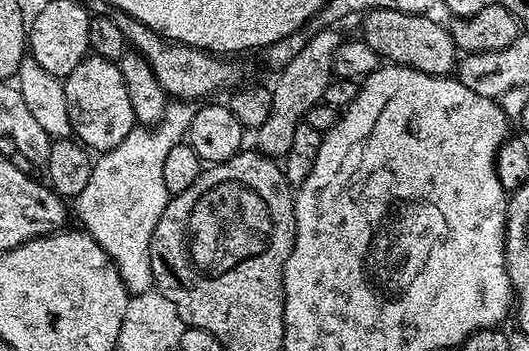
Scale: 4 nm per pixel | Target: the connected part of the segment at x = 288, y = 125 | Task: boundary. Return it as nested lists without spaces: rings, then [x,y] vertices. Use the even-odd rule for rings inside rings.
[[[324,29],[314,32],[308,38],[306,45],[278,72],[279,80],[271,91],[271,108],[269,117],[254,132],[255,143],[260,155],[268,157],[282,157],[288,155],[293,145],[293,133],[297,133],[299,124],[304,122],[313,109],[313,105],[323,102],[323,94],[328,85],[331,84],[331,62],[333,53],[337,53],[341,36],[335,32],[335,29]]]

